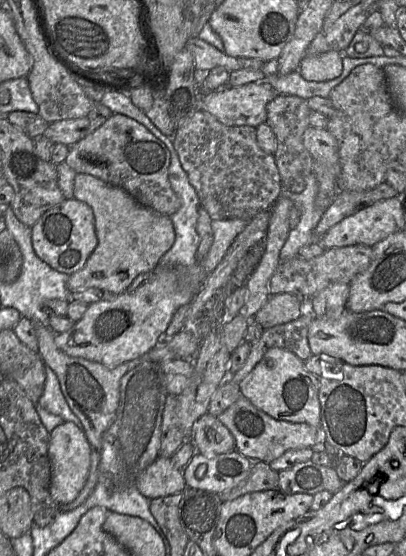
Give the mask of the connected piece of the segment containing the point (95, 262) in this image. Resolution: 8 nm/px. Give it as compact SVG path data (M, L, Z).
M77 173L73 194L75 199L92 208L98 244L85 266L69 276L67 287L71 293L98 288L121 294L138 275L153 270L174 244L175 230L170 216L143 206L122 188L92 175Z

